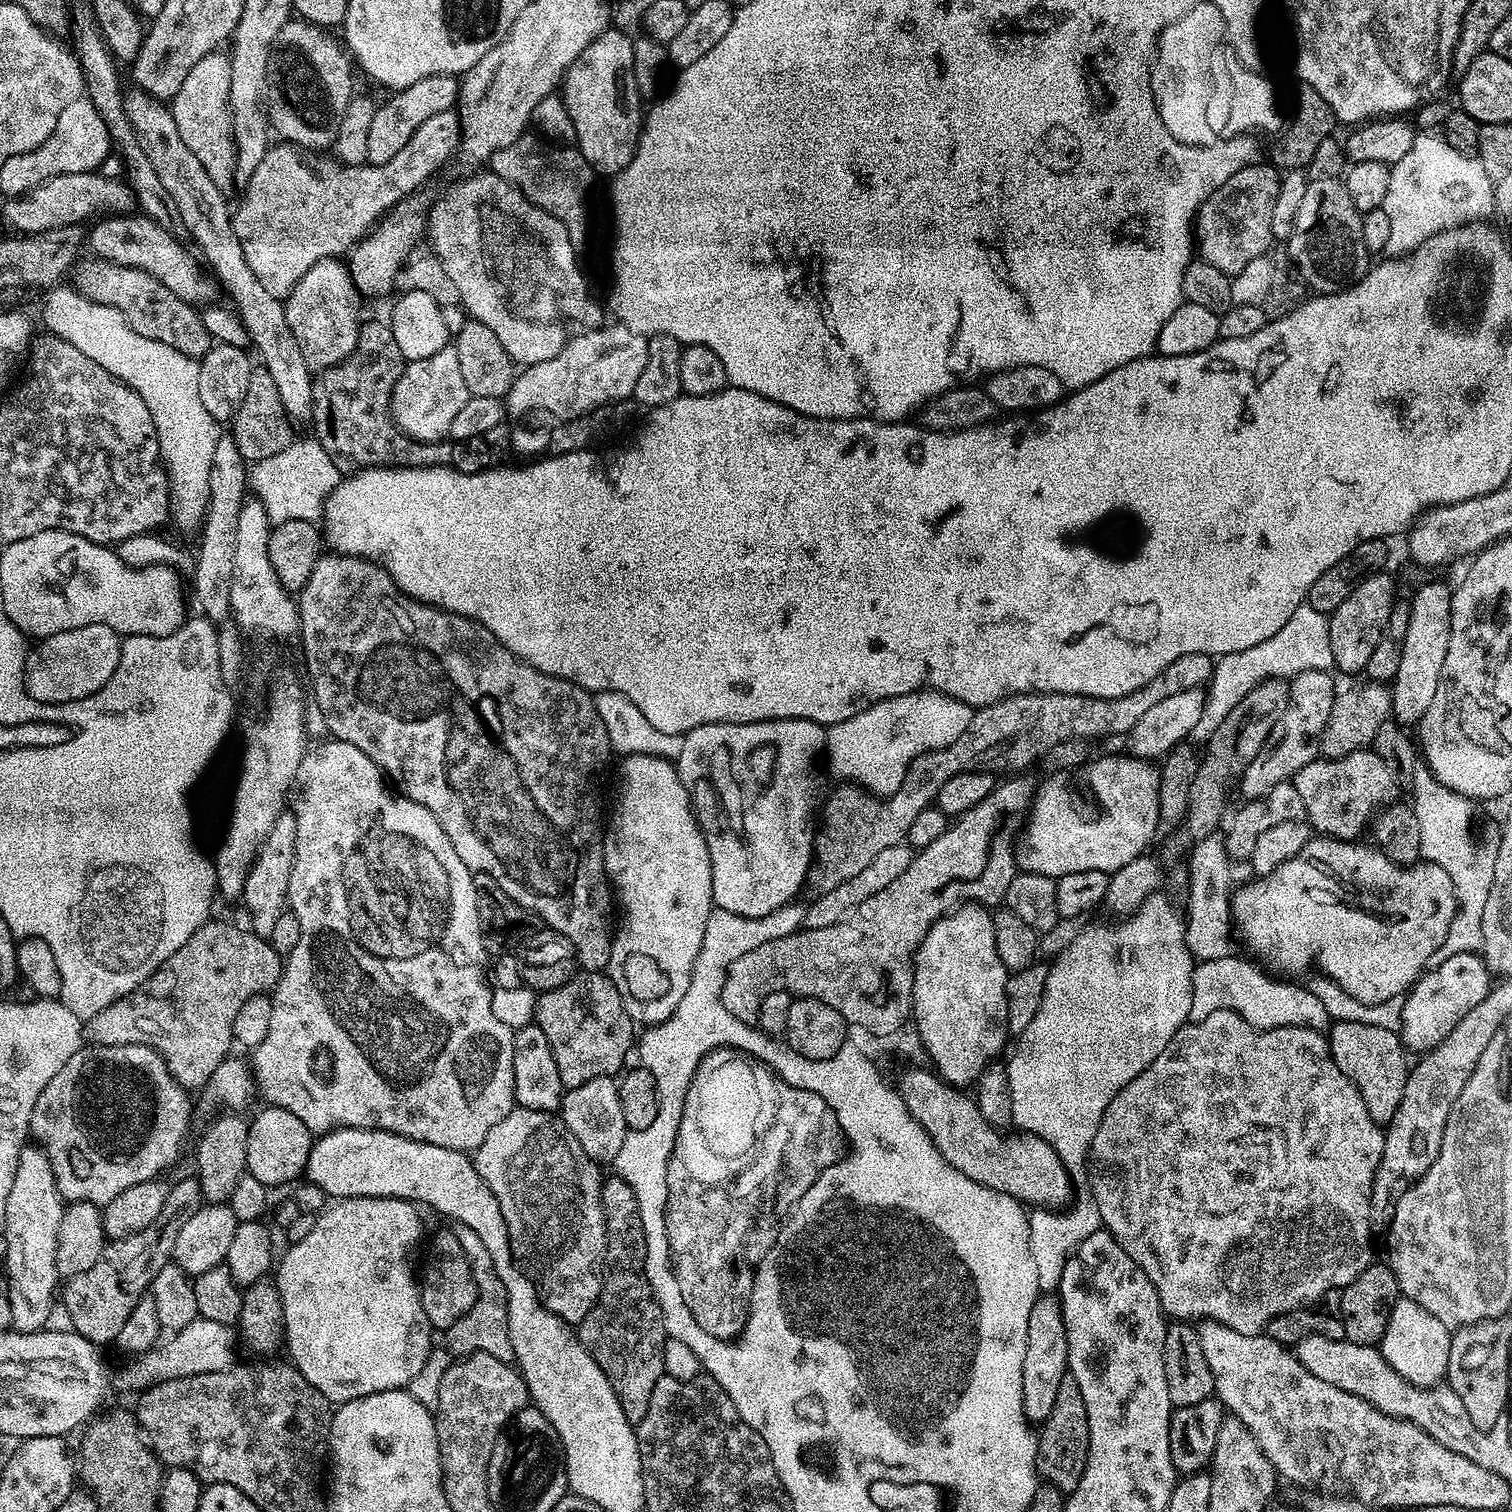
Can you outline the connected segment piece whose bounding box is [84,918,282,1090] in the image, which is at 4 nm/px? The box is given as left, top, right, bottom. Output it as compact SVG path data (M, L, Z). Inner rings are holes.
M209 919L208 923L194 930L184 945L170 954L170 958L166 958L146 982L90 1017L84 1024L87 1043L145 1044L162 1057L170 1074L182 1087L189 1090L203 1088L210 1074L214 1074L233 1051L232 1027L238 1010L242 1010L242 1002L251 996L271 993L280 981L282 971L282 958L268 945L265 937L247 927L235 928L216 919Z

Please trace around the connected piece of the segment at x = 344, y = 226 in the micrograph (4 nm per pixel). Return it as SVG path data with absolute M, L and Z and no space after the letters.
M455 111L443 112L442 114L434 114L434 118L426 118L426 122L422 122L422 126L418 126L418 130L414 130L414 134L410 138L410 142L406 142L406 146L402 146L402 150L398 150L398 154L394 154L394 158L390 158L390 162L385 164L359 164L358 166L340 166L333 176L323 176L320 172L315 172L306 161L303 160L301 153L295 147L283 146L284 148L269 147L268 152L262 158L262 162L258 162L258 170L254 170L254 174L246 182L248 188L244 192L244 197L240 200L240 205L235 205L234 211L231 213L230 219L234 226L234 234L238 234L238 242L242 246L242 254L246 256L246 263L250 266L250 270L254 272L254 278L258 278L258 282L262 282L262 286L269 294L274 294L274 298L284 300L290 294L290 290L294 290L294 286L298 282L298 278L302 278L302 274L306 274L306 270L310 270L310 266L314 266L314 262L326 260L329 258L340 258L345 255L353 246L360 243L365 235L372 231L374 225L387 213L395 208L399 200L409 199L424 183L427 182L428 176L432 176L448 158L457 153L460 146L460 117Z

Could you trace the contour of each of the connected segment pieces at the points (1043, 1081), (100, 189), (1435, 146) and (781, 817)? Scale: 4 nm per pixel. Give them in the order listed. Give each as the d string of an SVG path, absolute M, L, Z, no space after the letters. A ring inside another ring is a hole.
M1163 891L1150 894L1146 898L1146 902L1142 902L1139 910L1130 916L1112 922L1116 924L1092 924L1089 928L1082 929L1061 950L1060 957L1054 962L1051 961L1048 977L1044 983L1042 1006L1038 1006L1038 1014L1034 1014L1034 1022L1030 1022L1030 1026L1026 1026L1026 1030L1019 1033L1020 1045L1017 1046L1012 1061L1006 1064L1010 1094L1024 1092L1024 1100L1036 1100L1036 1104L1044 1104L1044 1100L1048 1100L1048 1096L1056 1096L1056 1092L1060 1092L1060 1100L1064 1100L1064 1112L1072 1112L1072 1108L1076 1108L1076 1112L1084 1112L1084 1108L1088 1108L1088 1112L1096 1112L1096 1116L1104 1116L1106 1106L1110 1106L1113 1098L1127 1084L1134 1082L1134 1078L1138 1078L1138 1074L1145 1072L1150 1066L1150 1062L1154 1062L1154 1058L1158 1058L1158 1054L1162 1054L1162 1050L1166 1050L1166 1046L1170 1046L1170 1038L1174 1038L1174 1034L1178 1034L1182 1025L1189 1023L1194 957L1188 949L1188 943L1184 937L1185 917L1176 913L1175 906L1164 895Z
M83 172L82 174L62 174L55 176L40 184L36 188L31 188L29 192L23 192L20 196L13 196L5 199L4 220L16 234L31 234L33 232L49 232L63 224L84 224L87 216L92 216L95 212L100 214L128 214L133 211L134 197L131 188L123 179L107 180L96 172Z
M1421 131L1415 138L1410 151L1402 157L1402 162L1391 165L1390 191L1386 194L1383 208L1390 217L1390 238L1386 241L1384 252L1389 257L1406 256L1413 252L1422 242L1426 242L1434 234L1445 232L1448 228L1456 228L1460 224L1471 224L1483 221L1494 212L1494 181L1487 176L1482 162L1476 156L1463 156L1450 146L1443 135Z
M763 720L749 724L704 724L700 728L691 728L684 736L682 754L675 760L676 772L680 775L682 786L686 786L692 800L692 811L696 813L696 823L704 841L708 843L708 853L712 863L712 902L716 908L730 910L746 918L762 918L774 910L783 908L795 901L796 896L805 887L808 878L808 867L814 859L816 834L818 831L818 813L822 808L820 780L816 777L816 755L826 748L826 728L809 720Z

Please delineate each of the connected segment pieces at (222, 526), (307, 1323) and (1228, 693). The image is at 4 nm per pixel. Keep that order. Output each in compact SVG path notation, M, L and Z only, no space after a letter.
M221 435L220 441L214 446L214 458L210 462L210 494L208 495L208 511L204 514L204 523L202 525L202 531L199 533L200 536L200 557L196 560L196 569L192 572L192 588L190 584L190 596L196 599L199 615L212 621L217 626L223 625L225 621L229 619L232 607L230 606L230 582L234 582L234 546L238 539L238 514L242 510L242 506L246 503L246 497L249 495L249 469L246 467L246 461L242 454L238 452L238 448L235 446L231 435Z
M350 1196L340 1198L331 1206L324 1209L316 1217L316 1225L302 1242L291 1245L284 1256L284 1261L279 1261L278 1267L274 1272L276 1285L280 1287L280 1297L284 1307L284 1340L291 1363L333 1405L339 1406L350 1402L354 1398L366 1398L375 1392L394 1392L397 1390L407 1389L408 1383L422 1370L422 1362L426 1362L428 1353L434 1347L432 1335L434 1329L428 1323L426 1314L420 1305L420 1290L418 1287L418 1276L412 1272L412 1255L416 1252L416 1247L420 1244L420 1235L423 1234L424 1228L420 1225L420 1216L416 1213L417 1205L407 1200L398 1200L395 1196Z
M1307 604L1300 605L1286 625L1272 638L1250 647L1249 650L1235 651L1234 654L1224 655L1215 661L1212 676L1206 686L1202 715L1191 730L1189 741L1196 746L1208 743L1214 731L1222 726L1223 719L1234 710L1234 706L1262 681L1291 680L1306 670L1329 671L1333 666L1328 616Z

